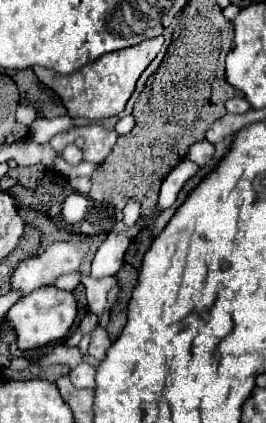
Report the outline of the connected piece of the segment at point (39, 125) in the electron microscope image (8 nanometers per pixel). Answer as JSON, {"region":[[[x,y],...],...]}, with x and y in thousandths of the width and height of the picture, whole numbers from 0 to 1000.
{"region":[[[143,277],[120,296],[113,296],[113,310],[105,310],[105,329],[135,333],[135,338],[180,338],[211,314],[226,310],[256,310],[286,300],[278,296],[278,281],[271,277],[218,277],[218,281],[158,281]]]}

